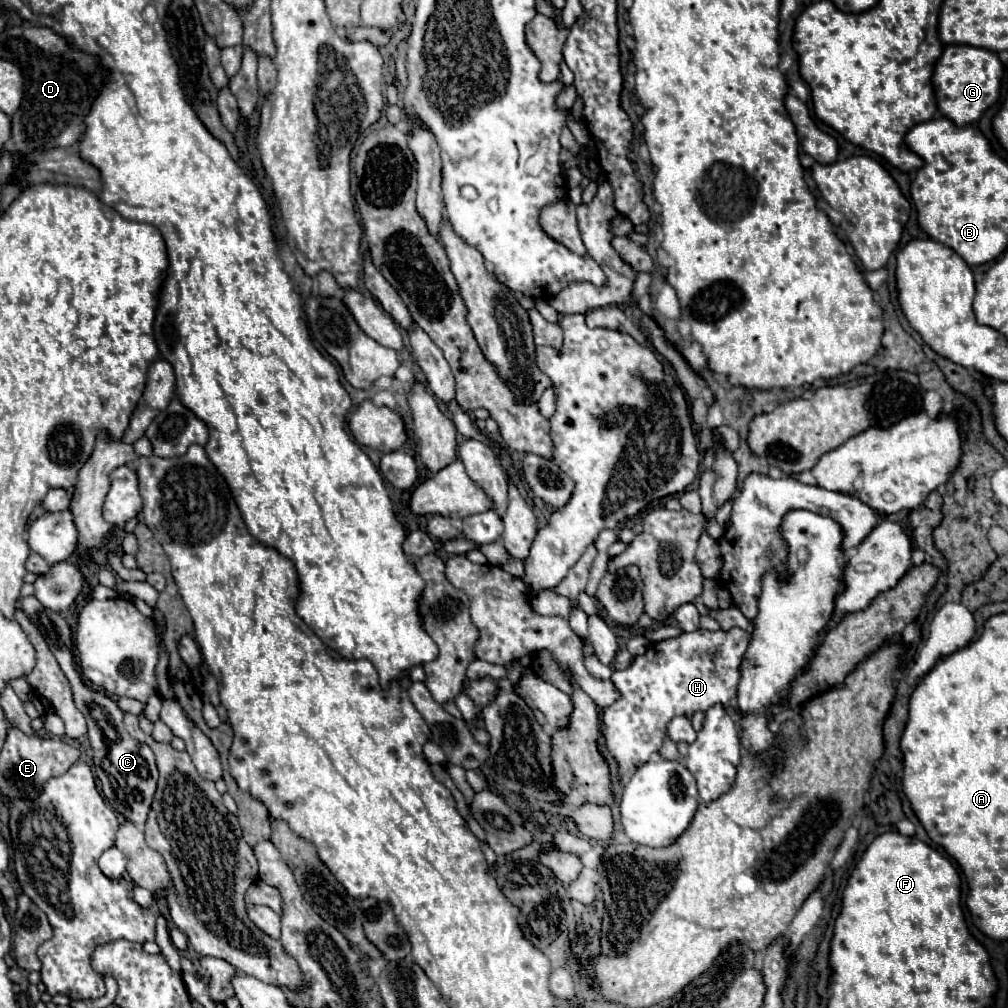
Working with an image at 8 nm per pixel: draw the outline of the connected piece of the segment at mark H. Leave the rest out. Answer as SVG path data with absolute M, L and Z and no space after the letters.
M733 628L729 632L723 632L723 630L685 632L677 638L657 642L659 646L649 646L645 654L633 660L631 668L623 672L617 672L617 670L613 672L611 680L617 686L621 698L603 710L603 724L605 724L607 748L619 762L619 770L623 776L627 776L627 772L631 772L635 766L649 762L659 752L661 742L667 738L667 722L673 716L681 716L681 714L691 716L697 710L705 712L715 702L721 702L729 712L739 714L735 696L737 696L737 684L741 676L739 666L749 646L749 638L751 638L751 630L741 630L741 628Z

